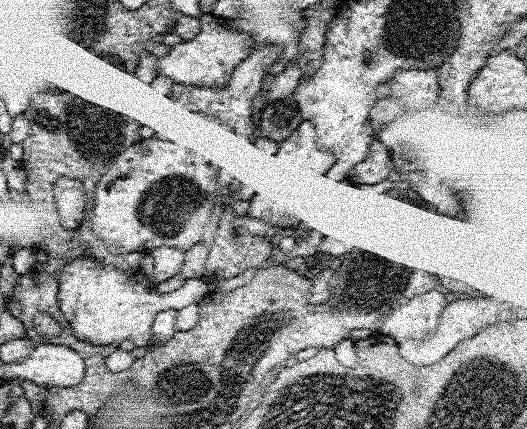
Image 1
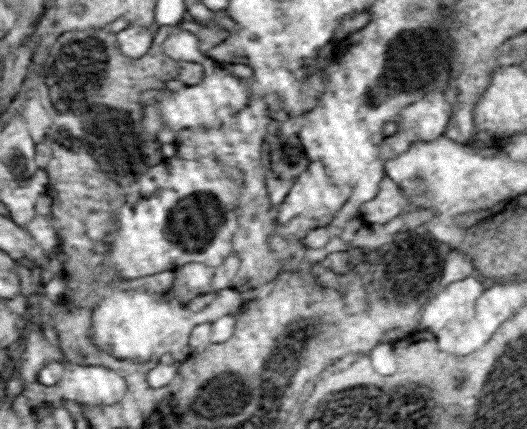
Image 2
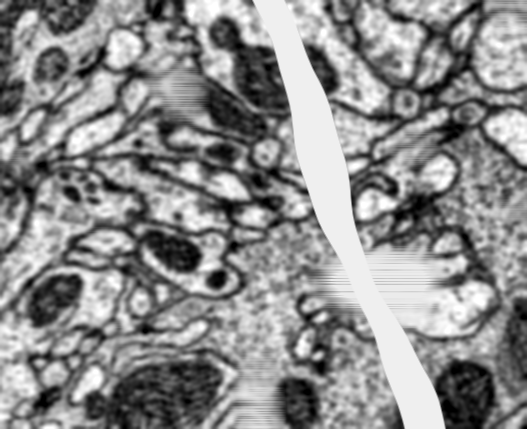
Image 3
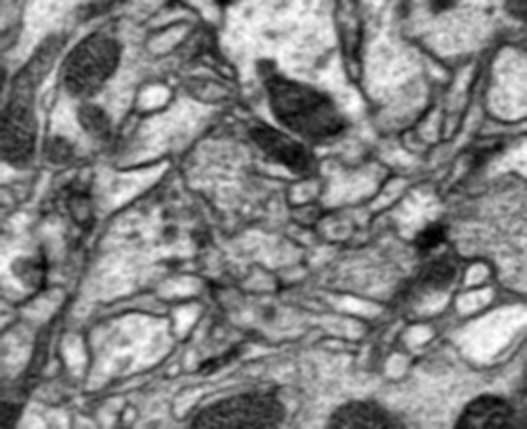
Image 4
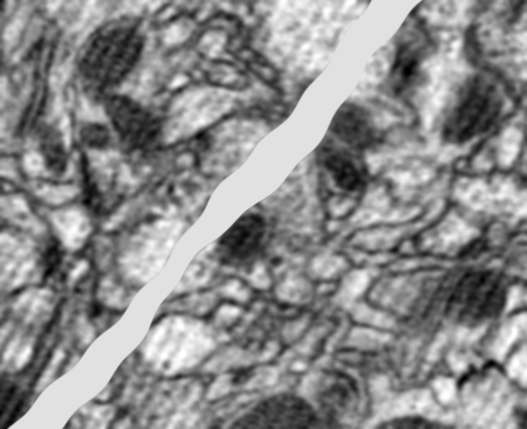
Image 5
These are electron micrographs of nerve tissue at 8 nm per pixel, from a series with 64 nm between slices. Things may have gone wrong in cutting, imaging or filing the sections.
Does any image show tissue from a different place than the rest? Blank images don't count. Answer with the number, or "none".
none

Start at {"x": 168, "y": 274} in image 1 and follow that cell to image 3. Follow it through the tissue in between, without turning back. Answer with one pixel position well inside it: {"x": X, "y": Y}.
{"x": 109, "y": 242}

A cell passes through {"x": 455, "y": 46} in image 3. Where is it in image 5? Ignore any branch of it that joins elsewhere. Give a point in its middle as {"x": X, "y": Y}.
{"x": 505, "y": 145}

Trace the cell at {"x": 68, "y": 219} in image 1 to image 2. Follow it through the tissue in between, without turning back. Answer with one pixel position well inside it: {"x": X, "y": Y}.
{"x": 97, "y": 225}

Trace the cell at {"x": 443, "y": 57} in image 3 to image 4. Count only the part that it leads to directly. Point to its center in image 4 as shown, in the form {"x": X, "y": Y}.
{"x": 432, "y": 127}

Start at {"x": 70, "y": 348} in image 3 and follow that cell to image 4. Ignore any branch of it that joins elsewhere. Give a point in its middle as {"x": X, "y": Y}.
{"x": 108, "y": 416}

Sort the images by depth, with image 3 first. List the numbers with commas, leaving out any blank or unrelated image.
3, 4, 5, 2, 1

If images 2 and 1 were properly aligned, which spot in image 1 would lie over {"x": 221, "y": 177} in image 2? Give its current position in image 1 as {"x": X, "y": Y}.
{"x": 197, "y": 161}

